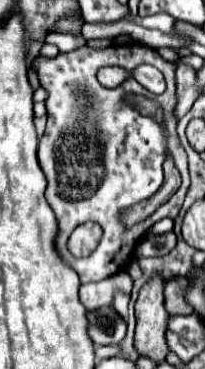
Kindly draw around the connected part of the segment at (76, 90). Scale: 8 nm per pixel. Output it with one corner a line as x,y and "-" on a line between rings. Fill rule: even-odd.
127,43
117,47
105,47
105,49
93,49
89,45
83,45
69,53
59,53
57,57
35,57
33,69
37,71
41,87
47,91
45,107
47,107
47,127
43,137
39,137
37,147
37,159
39,165
47,177
47,189
45,199
51,205
57,221
59,221
59,237
57,237
57,249
61,257
79,273
81,283
101,281
109,275
115,275
133,261
133,253
139,245
139,241
145,237
147,229
153,227
159,219
171,217
175,219
185,193
189,189
189,173
187,173
187,155
179,143
179,137
175,133
177,119
175,119
175,63
165,61
155,49
151,49
145,43
-
149,63
157,67
167,83
165,93
155,95
147,91
143,85
139,85
131,75
115,89
107,89
99,85
97,71
107,65
117,65
127,69
129,73
-
137,93
145,95
149,99
159,101
163,113
165,113
165,127
161,127
155,119
143,117
135,107
127,103
127,95
-
165,151
173,155
175,167
181,171
181,187
173,193
173,197
163,203
149,219
133,225
123,227
119,223
121,209
131,207
139,201
149,199
163,183
163,161
-
95,221
103,229
103,237
97,245
97,249
89,257
73,257
67,249
67,239
73,233
75,227

